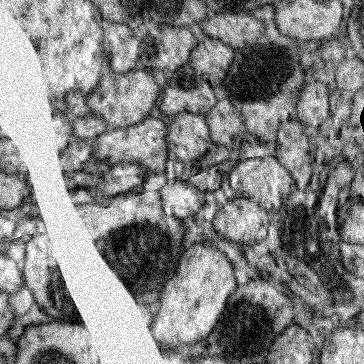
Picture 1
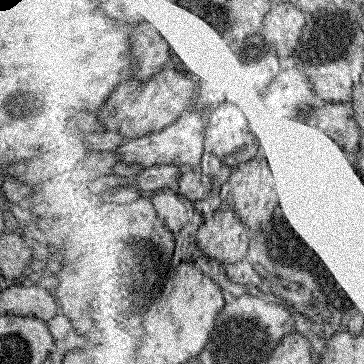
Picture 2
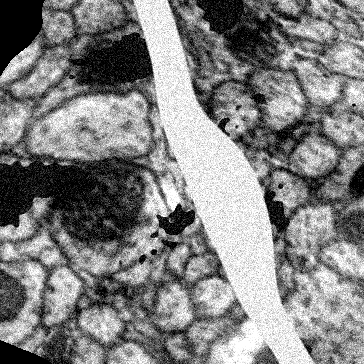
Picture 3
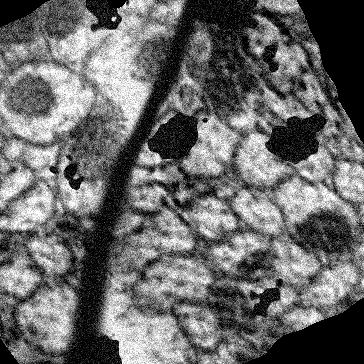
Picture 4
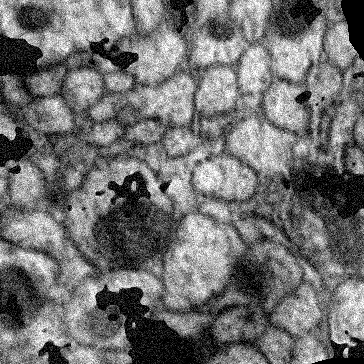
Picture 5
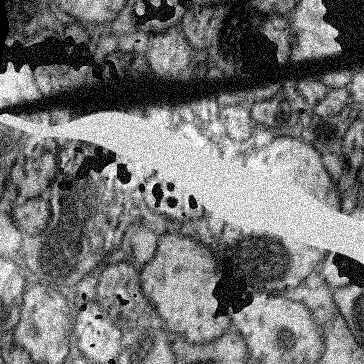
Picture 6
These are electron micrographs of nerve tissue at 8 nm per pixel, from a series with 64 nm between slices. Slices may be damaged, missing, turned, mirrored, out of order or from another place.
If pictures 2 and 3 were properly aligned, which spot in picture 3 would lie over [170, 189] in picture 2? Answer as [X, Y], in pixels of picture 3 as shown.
[186, 204]

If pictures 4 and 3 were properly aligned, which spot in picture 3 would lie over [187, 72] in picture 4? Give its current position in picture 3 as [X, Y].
[209, 46]

